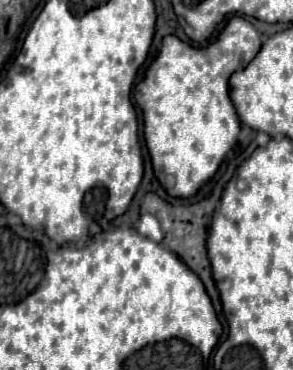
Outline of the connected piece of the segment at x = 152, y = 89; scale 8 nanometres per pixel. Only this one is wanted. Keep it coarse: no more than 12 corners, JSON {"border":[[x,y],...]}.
{"border":[[232,17],[206,49],[164,37],[136,87],[154,175],[194,197],[240,119],[232,73],[260,51]]}

